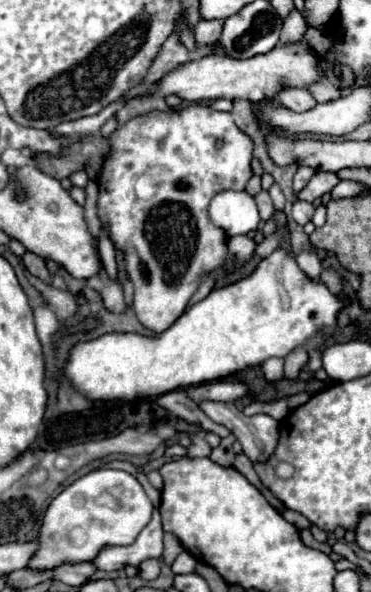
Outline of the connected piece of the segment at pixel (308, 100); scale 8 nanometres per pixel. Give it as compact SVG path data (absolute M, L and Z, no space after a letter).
M289 88L289 90L279 92L277 100L293 112L307 112L309 108L317 106L315 98L307 90L299 90L299 88Z

